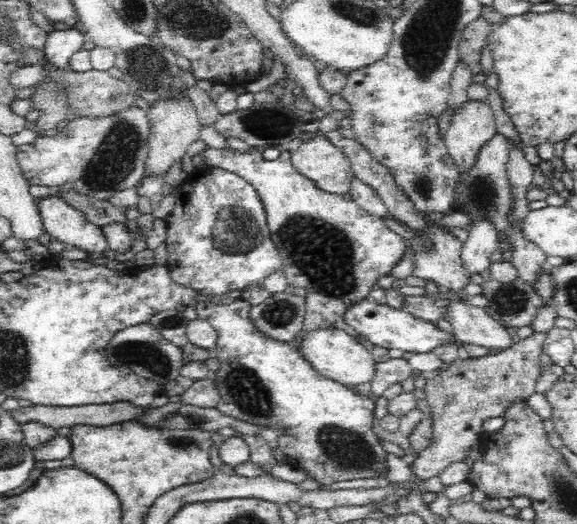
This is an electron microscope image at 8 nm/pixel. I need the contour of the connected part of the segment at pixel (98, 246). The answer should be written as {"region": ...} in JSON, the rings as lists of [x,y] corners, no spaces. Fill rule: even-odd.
{"region":[[[52,194],[36,203],[45,233],[52,236],[52,241],[80,248],[88,254],[104,253],[108,249],[102,228],[86,222],[85,215],[61,197]]]}

